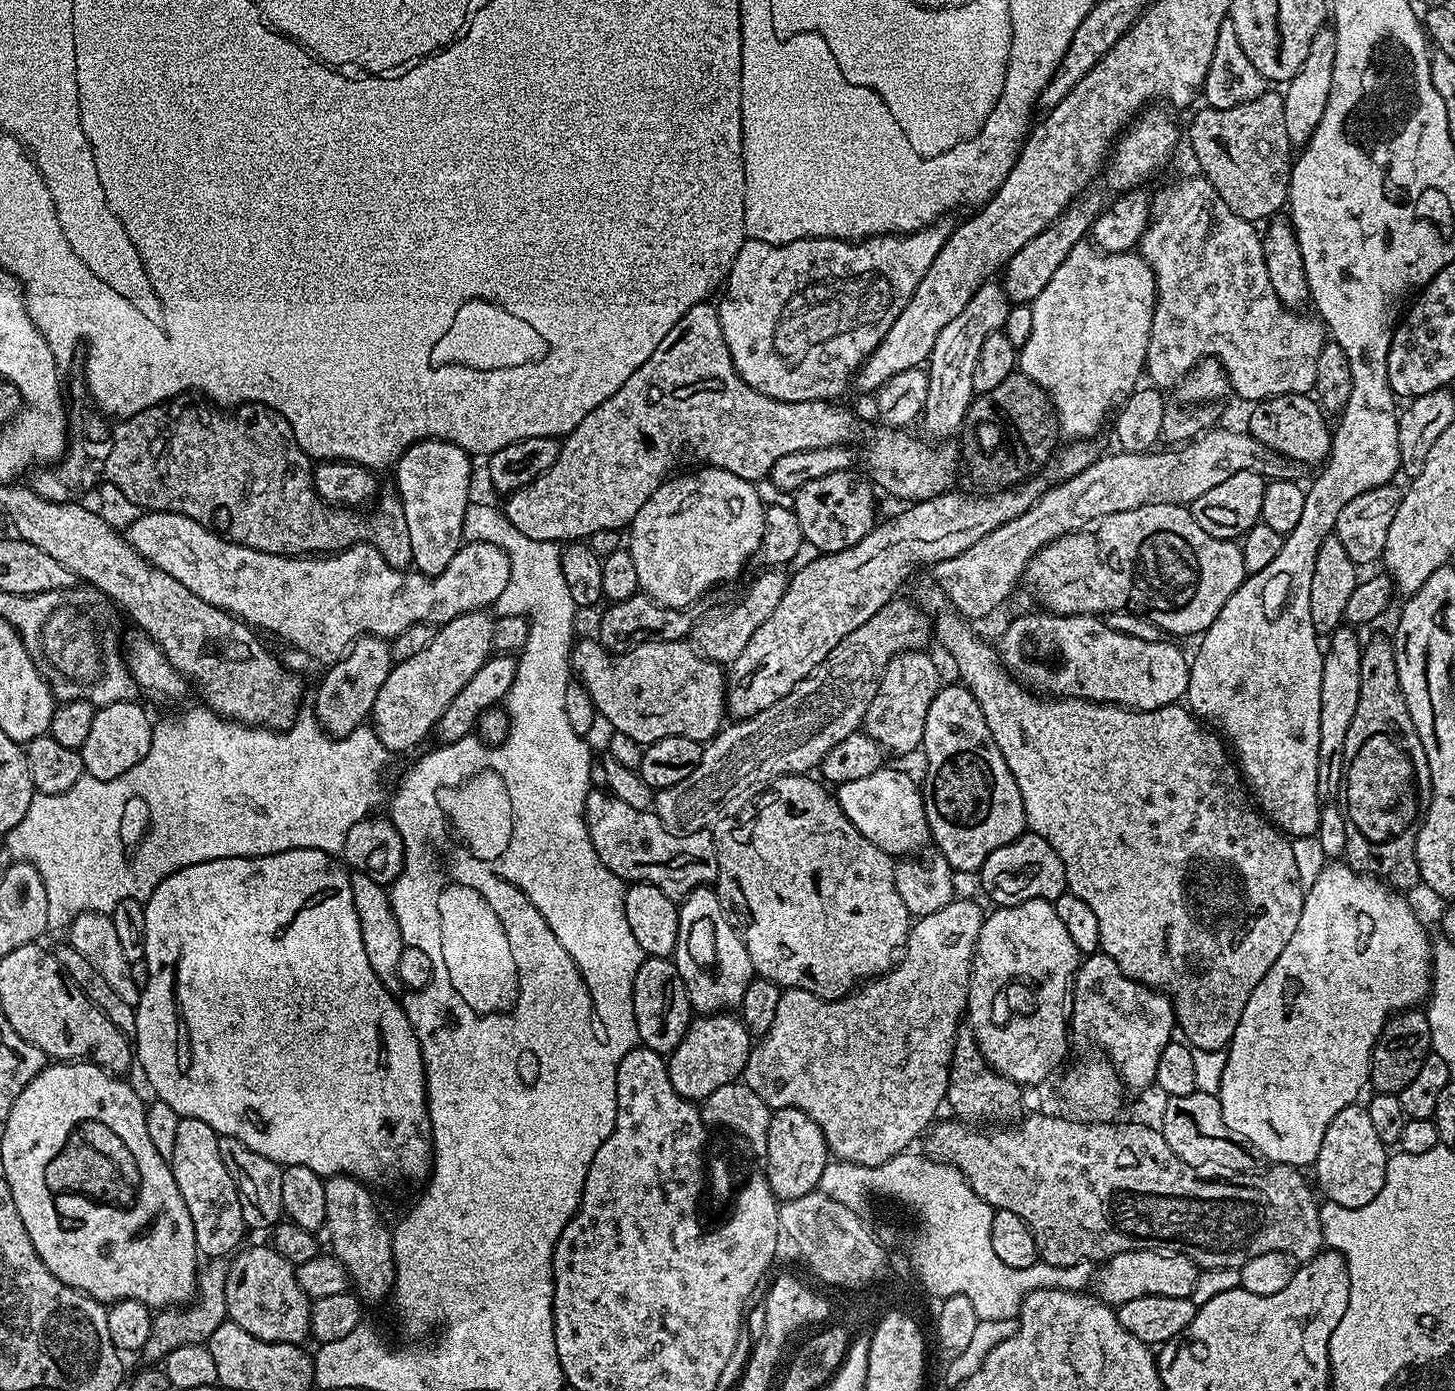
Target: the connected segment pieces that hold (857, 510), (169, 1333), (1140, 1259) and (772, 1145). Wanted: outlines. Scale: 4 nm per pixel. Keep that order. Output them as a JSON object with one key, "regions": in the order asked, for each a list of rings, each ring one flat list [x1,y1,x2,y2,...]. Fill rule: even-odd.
{"regions":[[[855,471,826,474,826,478,814,478,814,482,806,482,794,494,794,511,798,518,798,526,802,530,805,541,816,547,817,553,846,550,875,528,876,496,873,485,867,479,855,476]],[[212,1258,208,1264,199,1269,196,1282,197,1293,194,1299,183,1305,173,1306,157,1311,152,1318,150,1338,146,1338,146,1346,142,1349,142,1356,148,1362,163,1362,171,1352,178,1350,178,1346,187,1344,207,1345,210,1334,218,1330,228,1320,226,1310,226,1278,228,1277,229,1261,224,1258]],[[1130,1250,1112,1256,1099,1265,1094,1276,1095,1295,1109,1306,1119,1306,1134,1298,1147,1296,1169,1296,1189,1298,1196,1289,1198,1265,1177,1252,1158,1250]],[[777,1108,770,1118,770,1134,766,1134,764,1152,768,1160,766,1182,777,1201,802,1198,820,1187,822,1170,830,1163,828,1143,814,1118,797,1108]]]}

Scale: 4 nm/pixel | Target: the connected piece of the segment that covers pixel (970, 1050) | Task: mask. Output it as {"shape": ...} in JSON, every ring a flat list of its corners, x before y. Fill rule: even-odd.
{"shape":[[957,1031,950,1062,947,1107,952,1107,956,1111,953,1113,965,1122,971,1122,976,1126,988,1126,993,1122,1011,1121,1015,1117,1012,1115,1020,1108,1020,1095,1022,1095,1020,1085,997,1072,989,1064,977,1046,976,1039,972,1037,971,1031]]}

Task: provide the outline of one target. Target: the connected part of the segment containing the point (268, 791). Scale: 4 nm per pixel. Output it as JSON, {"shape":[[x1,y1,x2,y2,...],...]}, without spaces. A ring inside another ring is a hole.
{"shape":[[199,706,193,712,185,714,181,720,164,720,152,729,152,741,146,758,134,766,134,770,126,770,118,778,99,780,90,775,82,775,70,790,62,794,33,795,30,810,22,814,22,822,14,826,6,834,8,852,16,862,33,864,42,874,42,882,46,886,46,902,48,903,48,926,54,933,63,933,72,924,75,916,81,912,98,912,111,914,123,899,147,901,150,895,167,876,182,870,186,866,194,866,198,862,210,862,218,858,242,858,243,856,273,856,279,852,294,849,318,849,333,854,339,853,344,847,344,836,355,823,371,813,372,807,380,800,380,771,384,768,384,760,380,739,371,727,361,726,346,734,345,737,333,738,324,731,322,724,312,714,301,714,283,730,271,728,249,728,247,724,237,724,235,720,225,720,207,706]]}

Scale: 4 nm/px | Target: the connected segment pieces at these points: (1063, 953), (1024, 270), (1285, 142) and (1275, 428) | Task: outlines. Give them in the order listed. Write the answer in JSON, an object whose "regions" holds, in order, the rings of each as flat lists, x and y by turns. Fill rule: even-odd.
{"regions":[[[1031,900,1018,906,996,906,991,910,993,912,989,911,982,922,980,937,972,955,966,1010,978,1012,992,1008,992,1000,996,1000,1000,994,1008,994,1012,998,1012,1014,1018,1008,1018,1012,1026,1014,1030,1032,1034,1032,1034,1036,1050,1036,1050,1065,1052,1066,1052,1060,1062,1062,1065,1059,1064,1051,1068,1048,1068,1036,1070,1037,1070,989,1076,970,1080,967,1082,953,1078,946,1074,946,1066,925,1058,919,1058,910,1051,900]],[[1088,199,1077,200,1051,226,1042,230,1038,238,1030,238,1030,242,1026,242,1026,246,1022,246,1022,250,1018,250,1018,254,1014,254,1014,258,1010,258,1010,262,1004,265,1002,269,1004,292,1013,305,1031,305,1032,301,1038,298,1038,294,1046,290,1046,282,1050,282,1054,270,1058,270,1058,266,1066,262,1066,254,1070,254,1070,250,1074,250,1074,246,1091,233,1092,223,1100,215,1102,204]],[[1269,90,1245,104,1234,106,1230,110,1218,110,1207,106,1201,107,1201,112,1192,120,1192,125,1186,128,1186,140,1192,143,1192,152,1200,163,1203,179,1208,180,1214,190,1222,198,1224,208,1232,211,1237,221,1261,220,1267,221,1275,217,1279,208,1288,203,1288,187,1292,177,1294,163,1294,145,1286,134,1286,106,1284,97,1279,91]],[[1291,392,1281,396,1269,396,1267,400,1253,403,1251,408,1252,413,1248,416,1246,428,1254,438,1258,438,1258,442,1305,466,1320,466,1327,461,1328,453,1332,451,1333,429,1330,424,1328,428,1329,417,1311,395]]]}

